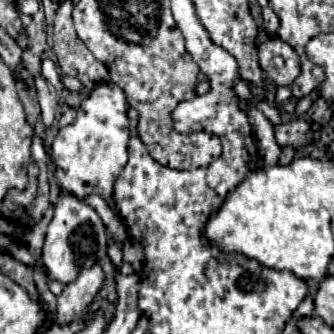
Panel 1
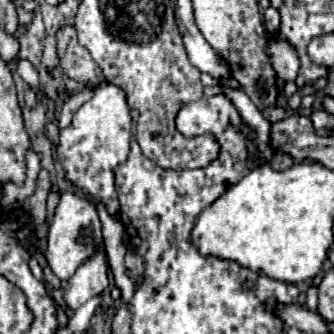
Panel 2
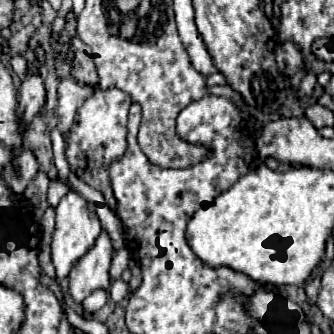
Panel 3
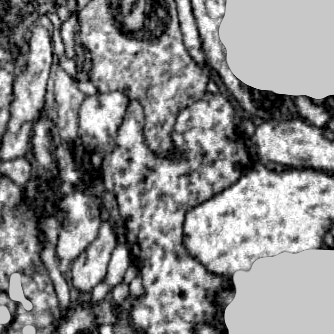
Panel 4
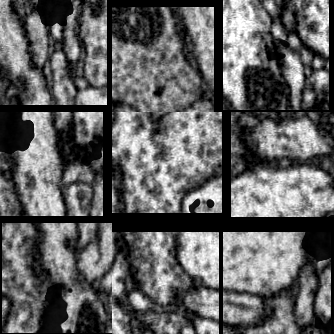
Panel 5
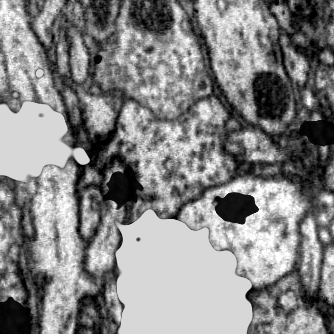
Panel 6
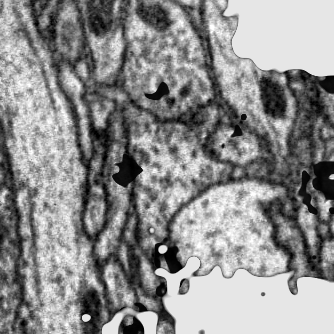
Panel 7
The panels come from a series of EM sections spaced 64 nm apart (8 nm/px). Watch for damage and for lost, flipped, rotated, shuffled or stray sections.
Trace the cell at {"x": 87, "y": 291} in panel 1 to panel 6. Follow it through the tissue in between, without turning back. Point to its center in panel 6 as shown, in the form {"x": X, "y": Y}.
{"x": 101, "y": 253}

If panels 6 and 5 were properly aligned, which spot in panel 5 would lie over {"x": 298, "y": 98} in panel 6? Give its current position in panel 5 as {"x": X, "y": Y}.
{"x": 292, "y": 96}

